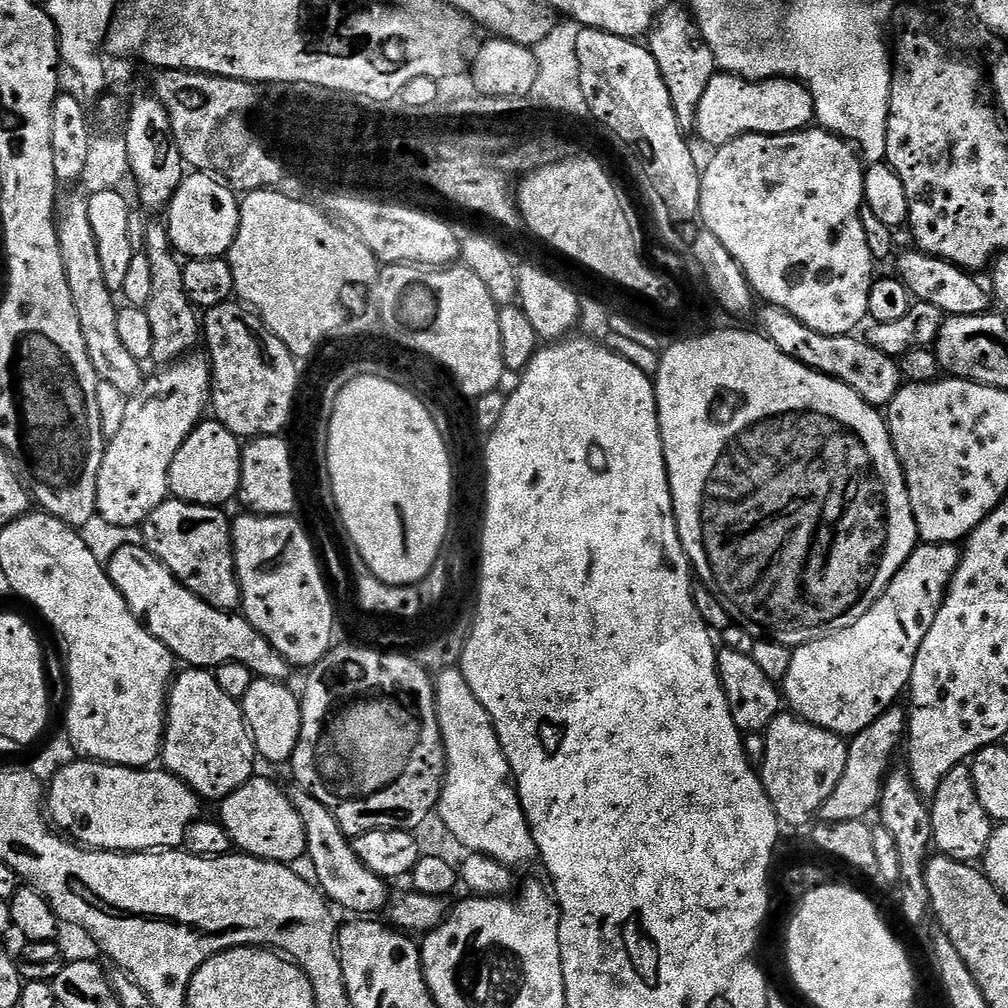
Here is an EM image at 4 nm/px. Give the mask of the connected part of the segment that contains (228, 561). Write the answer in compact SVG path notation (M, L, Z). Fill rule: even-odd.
M169 498L164 501L163 504L158 506L158 510L154 510L148 517L144 519L142 525L142 531L144 531L144 537L142 537L142 543L145 548L150 550L150 554L154 554L154 558L158 558L163 564L184 583L190 591L198 598L202 598L210 606L214 606L218 610L223 612L236 612L241 607L240 603L240 580L236 577L236 555L232 553L232 520L230 516L224 513L225 509L220 506L213 506L211 504L187 504L184 500L178 500L175 498Z

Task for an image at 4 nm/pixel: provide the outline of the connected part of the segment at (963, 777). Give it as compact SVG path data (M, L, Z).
M967 763L959 764L946 778L942 778L942 786L930 798L932 814L932 843L935 851L952 860L965 862L983 861L984 851L992 837L994 821L982 810L982 802L978 802L978 790L974 790L972 769Z

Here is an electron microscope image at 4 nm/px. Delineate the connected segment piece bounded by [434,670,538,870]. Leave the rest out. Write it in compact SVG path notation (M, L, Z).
M452 670L447 675L435 677L436 685L436 713L438 726L444 739L444 754L446 757L446 771L444 786L440 789L438 817L444 823L444 828L461 844L468 848L469 853L478 856L489 856L507 868L520 870L523 864L537 859L536 843L528 825L526 814L520 805L520 794L516 790L512 768L504 757L502 746L498 742L498 734L488 717L488 711L474 698L474 690L466 682L466 678L458 670Z

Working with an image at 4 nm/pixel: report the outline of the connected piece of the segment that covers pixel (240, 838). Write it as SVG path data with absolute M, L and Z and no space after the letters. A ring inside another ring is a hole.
M247 780L238 790L234 790L219 801L219 823L228 831L233 845L243 855L257 856L260 860L272 860L275 864L295 865L295 860L304 860L308 851L306 830L298 810L294 810L291 795L283 792L272 780Z

